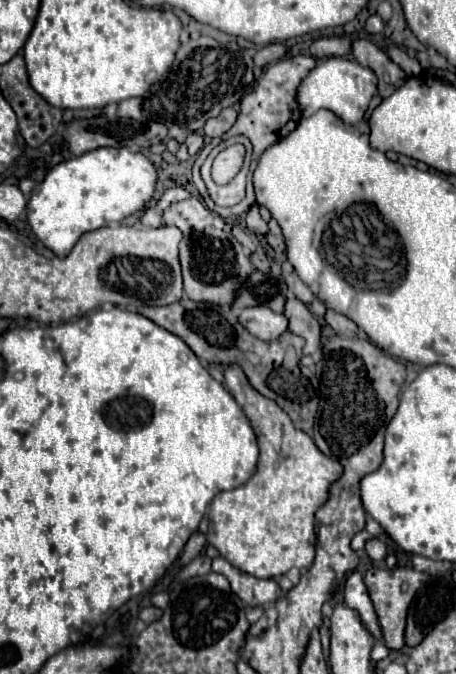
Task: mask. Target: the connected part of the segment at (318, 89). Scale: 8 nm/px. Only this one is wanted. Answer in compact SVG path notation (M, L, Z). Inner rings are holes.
M326 58L326 60L320 60L316 68L302 80L302 86L298 90L298 102L302 106L304 116L310 116L326 108L334 112L338 118L342 118L346 124L358 124L364 118L368 104L378 90L376 84L378 84L376 74L366 66L360 66L356 60Z

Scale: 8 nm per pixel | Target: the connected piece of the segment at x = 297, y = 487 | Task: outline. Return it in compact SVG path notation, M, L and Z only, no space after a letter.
M226 366L224 378L250 420L260 456L256 472L246 484L220 492L212 500L206 538L232 566L256 578L278 578L288 574L290 568L310 568L316 544L314 514L326 504L330 486L342 476L342 464L324 456L306 432L294 428L290 416L276 402L258 394L240 366Z

